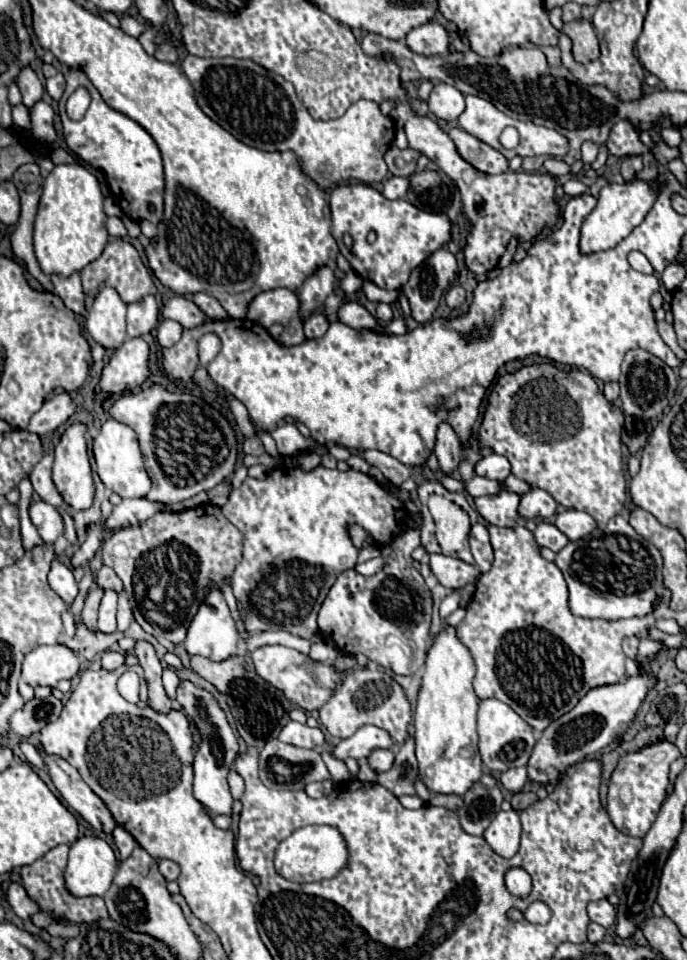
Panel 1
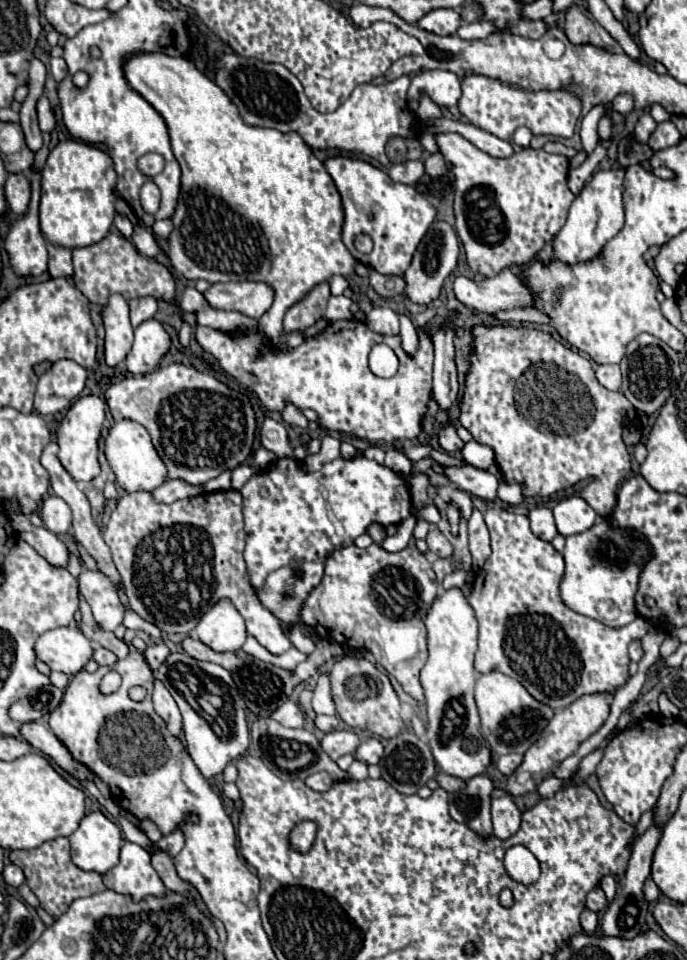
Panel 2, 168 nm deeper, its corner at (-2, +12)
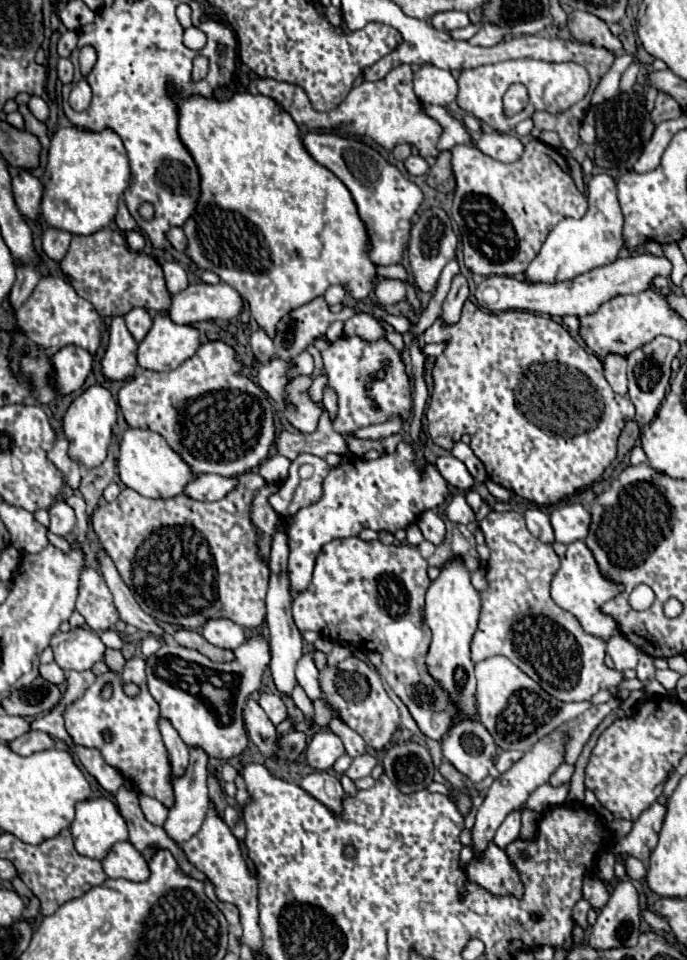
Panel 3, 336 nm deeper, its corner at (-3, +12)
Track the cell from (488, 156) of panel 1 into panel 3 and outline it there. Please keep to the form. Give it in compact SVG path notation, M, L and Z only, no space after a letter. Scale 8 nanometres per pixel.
M496 131L482 133L480 139L476 141L476 147L482 153L502 163L514 163L524 153L524 145L516 135L506 135L506 133L496 133Z

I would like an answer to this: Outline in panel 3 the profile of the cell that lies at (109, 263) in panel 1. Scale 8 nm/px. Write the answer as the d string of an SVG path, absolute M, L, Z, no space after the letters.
M104 227L92 235L74 235L68 253L60 261L60 269L76 293L90 301L102 319L116 315L124 317L132 307L144 307L154 313L168 311L170 293L162 267L152 257L132 251L124 233L118 229Z

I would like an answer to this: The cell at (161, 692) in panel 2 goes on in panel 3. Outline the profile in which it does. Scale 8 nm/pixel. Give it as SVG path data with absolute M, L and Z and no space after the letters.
M160 719L160 733L162 733L164 745L170 755L172 773L176 777L184 775L184 771L188 767L188 745L180 739L180 735L176 735L176 729L166 719Z

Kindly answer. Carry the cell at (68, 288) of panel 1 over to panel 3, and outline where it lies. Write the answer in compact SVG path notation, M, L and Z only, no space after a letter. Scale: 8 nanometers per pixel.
M48 227L42 235L42 247L44 247L44 253L54 259L54 261L60 261L66 251L68 251L68 245L70 245L70 239L72 235L68 231L60 231L60 229L54 229L54 227Z

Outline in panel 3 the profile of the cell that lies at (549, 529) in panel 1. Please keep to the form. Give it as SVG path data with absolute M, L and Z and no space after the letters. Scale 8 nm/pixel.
M528 509L524 513L524 519L528 525L528 531L536 539L540 539L542 543L554 543L554 531L552 531L552 525L546 513L542 513L540 509Z

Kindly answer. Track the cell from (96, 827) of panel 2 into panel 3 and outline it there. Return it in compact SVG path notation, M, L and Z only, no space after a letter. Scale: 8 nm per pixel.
M108 797L76 803L76 817L70 825L76 851L92 859L104 859L116 841L128 839L126 821Z

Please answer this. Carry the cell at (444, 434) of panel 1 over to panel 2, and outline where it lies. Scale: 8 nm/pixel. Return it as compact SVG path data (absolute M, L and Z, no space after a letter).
M437 329L433 335L435 365L433 365L433 399L443 413L449 413L457 403L459 383L455 367L455 345L451 329Z

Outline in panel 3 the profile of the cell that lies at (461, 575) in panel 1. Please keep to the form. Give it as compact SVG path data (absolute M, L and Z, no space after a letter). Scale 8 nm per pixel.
M424 511L424 513L418 517L418 527L420 527L424 539L428 539L428 541L434 543L434 545L440 545L440 543L442 543L446 529L444 529L444 521L440 519L438 513L434 513L434 511Z

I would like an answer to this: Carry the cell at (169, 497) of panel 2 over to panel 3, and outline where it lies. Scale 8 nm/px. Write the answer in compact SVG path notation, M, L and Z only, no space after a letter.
M198 475L186 487L186 495L196 501L218 501L228 491L236 489L236 477L222 477L222 475Z

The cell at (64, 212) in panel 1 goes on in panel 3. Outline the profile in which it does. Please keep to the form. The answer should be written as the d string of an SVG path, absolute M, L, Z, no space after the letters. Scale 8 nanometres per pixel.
M74 125L60 127L52 135L42 181L42 215L48 225L72 235L92 235L104 229L114 219L118 199L130 183L130 165L122 139L112 129L86 131Z

